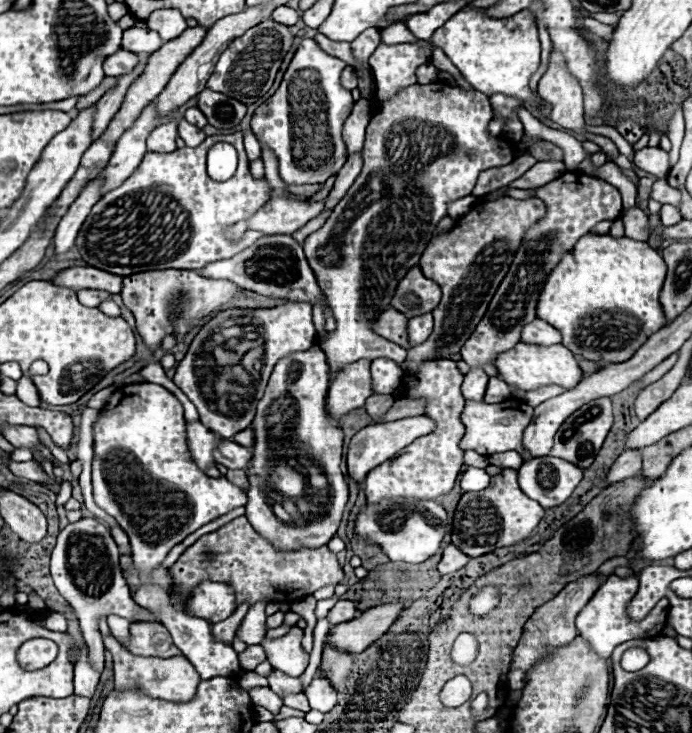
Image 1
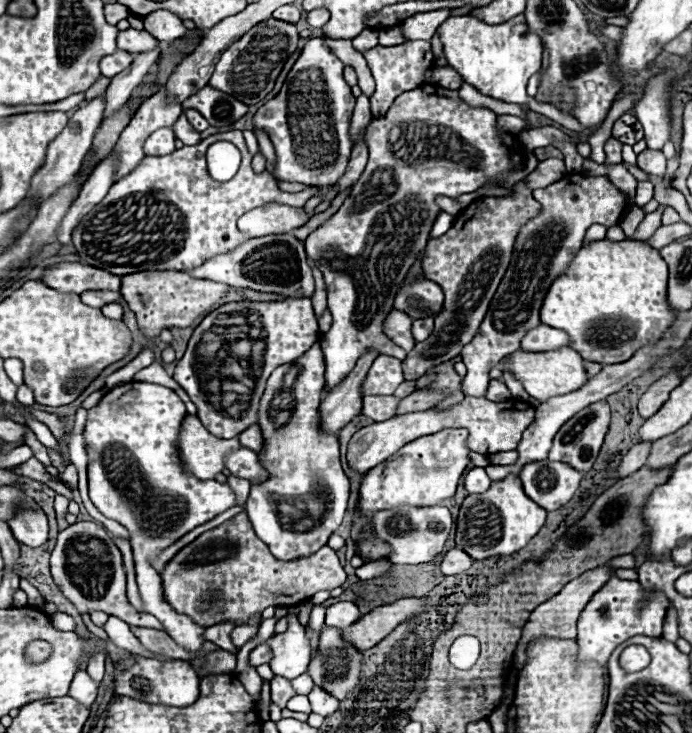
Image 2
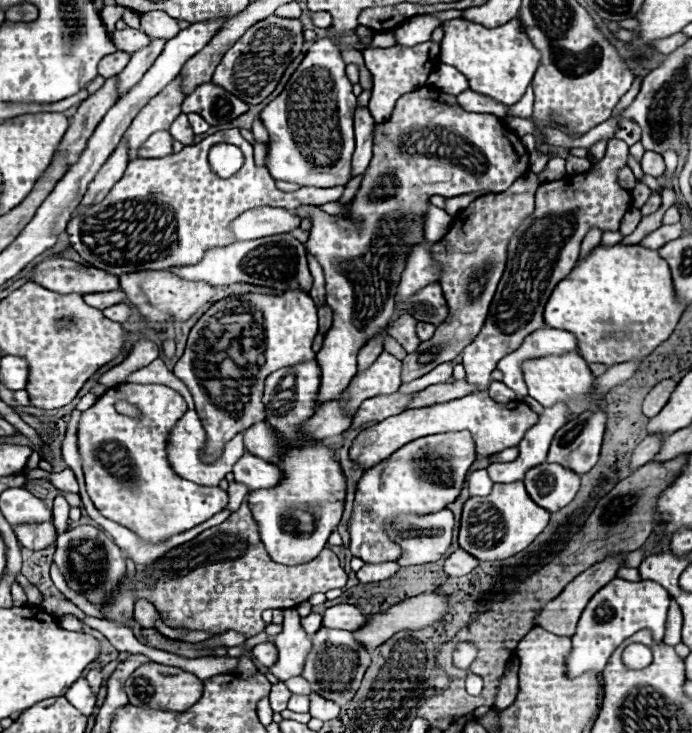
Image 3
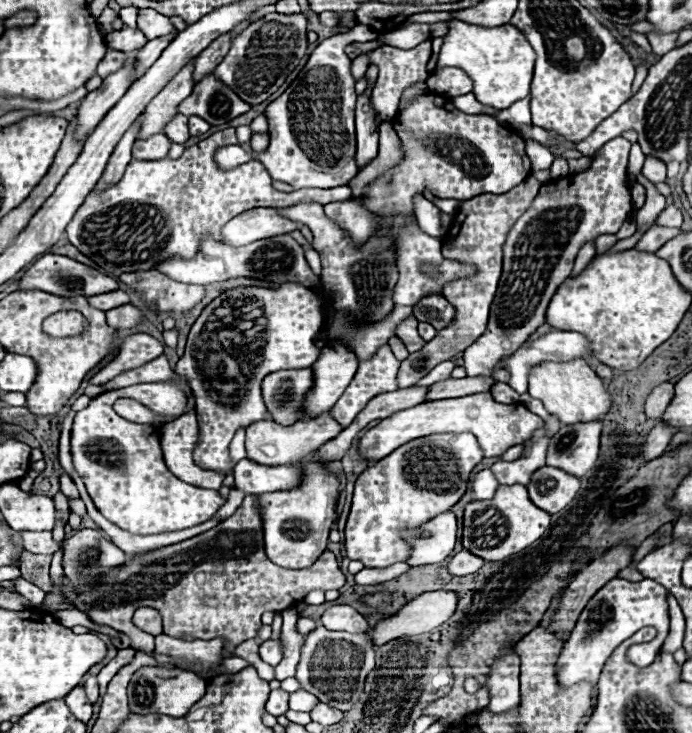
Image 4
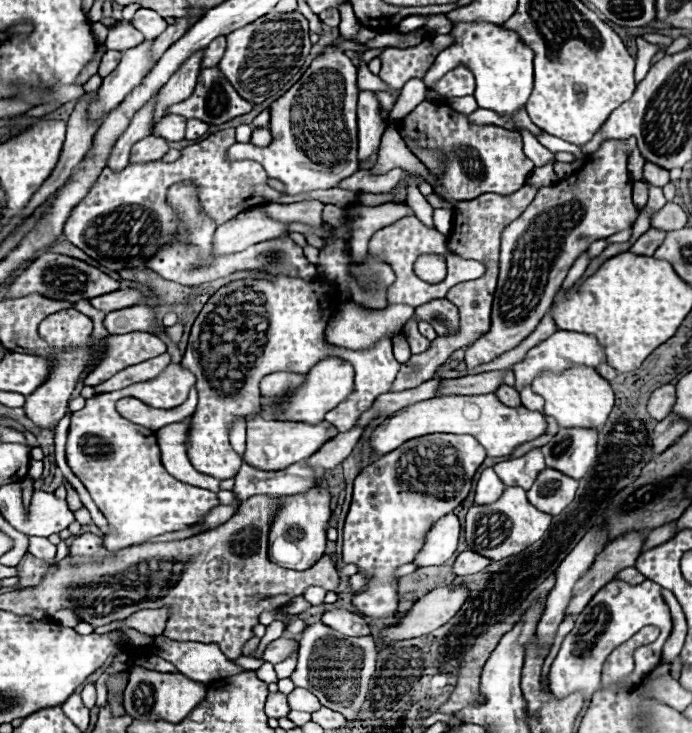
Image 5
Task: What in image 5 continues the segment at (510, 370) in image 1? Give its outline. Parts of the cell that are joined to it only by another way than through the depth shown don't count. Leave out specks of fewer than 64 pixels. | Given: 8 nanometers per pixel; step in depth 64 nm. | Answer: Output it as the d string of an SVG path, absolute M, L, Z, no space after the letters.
M572 366L562 374L542 372L532 382L532 392L546 400L544 412L556 418L562 428L602 428L614 406L614 392L610 384L590 366Z

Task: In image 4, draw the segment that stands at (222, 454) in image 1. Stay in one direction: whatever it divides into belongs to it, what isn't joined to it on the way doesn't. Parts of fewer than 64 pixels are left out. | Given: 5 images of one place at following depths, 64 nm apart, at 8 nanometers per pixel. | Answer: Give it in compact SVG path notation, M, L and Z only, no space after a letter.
M248 458L240 460L234 470L236 488L246 494L262 494L276 490L290 490L300 484L300 468L294 466L258 466Z

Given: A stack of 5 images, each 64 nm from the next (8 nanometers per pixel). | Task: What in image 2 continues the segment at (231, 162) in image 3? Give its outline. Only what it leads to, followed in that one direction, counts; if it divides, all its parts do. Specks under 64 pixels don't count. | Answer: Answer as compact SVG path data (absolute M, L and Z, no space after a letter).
M226 141L216 142L206 153L208 172L217 181L228 181L237 173L241 158L241 153L234 144Z

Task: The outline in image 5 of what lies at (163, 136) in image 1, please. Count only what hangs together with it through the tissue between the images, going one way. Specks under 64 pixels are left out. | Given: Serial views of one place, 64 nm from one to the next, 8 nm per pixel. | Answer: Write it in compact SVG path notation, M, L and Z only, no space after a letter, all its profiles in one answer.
M148 136L148 138L142 138L142 142L136 142L132 146L130 162L134 164L134 162L154 162L154 160L162 160L166 152L168 152L168 142L164 138Z

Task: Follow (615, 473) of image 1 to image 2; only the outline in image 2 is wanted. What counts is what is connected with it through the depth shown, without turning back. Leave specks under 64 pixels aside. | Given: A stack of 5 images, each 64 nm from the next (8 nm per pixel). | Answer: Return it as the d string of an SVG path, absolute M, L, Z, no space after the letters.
M642 442L642 444L634 444L622 458L620 466L618 466L618 478L624 478L624 476L630 476L634 472L638 472L644 464L646 464L646 458L648 458L648 452L650 452L650 444Z

